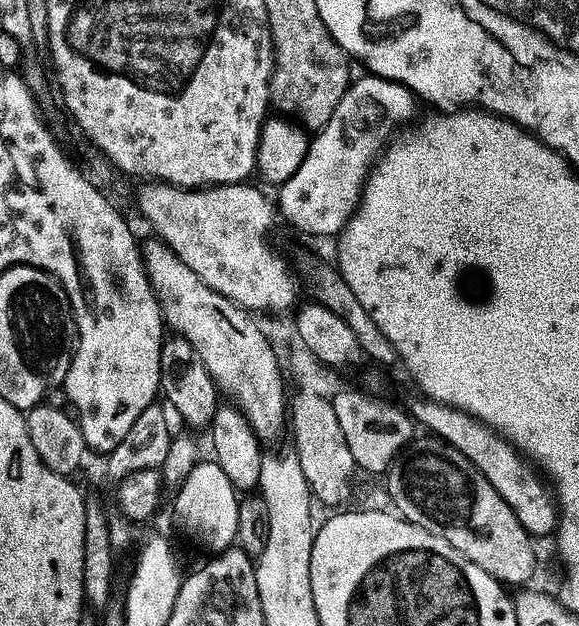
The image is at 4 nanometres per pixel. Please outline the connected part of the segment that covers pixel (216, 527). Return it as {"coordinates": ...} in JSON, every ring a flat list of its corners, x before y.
{"coordinates":[[214,460,199,461,187,482,177,491,178,499,174,502,174,518,178,526,194,538,198,546,210,552,231,549,238,541,238,521,240,520,240,494,228,478,227,473]]}

